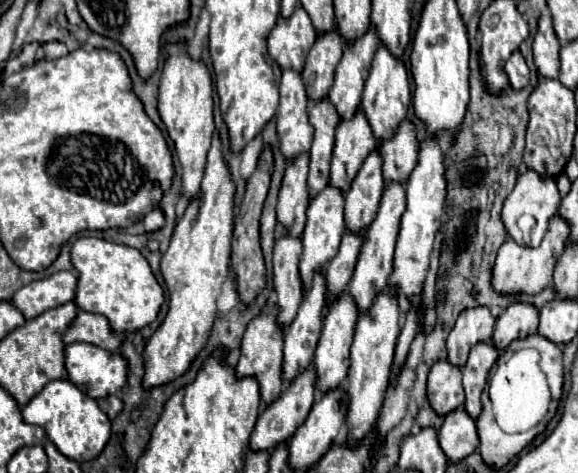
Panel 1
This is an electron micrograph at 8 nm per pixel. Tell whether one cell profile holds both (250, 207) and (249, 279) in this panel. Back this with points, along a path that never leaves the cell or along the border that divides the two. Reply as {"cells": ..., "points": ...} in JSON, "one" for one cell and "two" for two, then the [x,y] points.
{"cells":"one","points":[[252,243]]}

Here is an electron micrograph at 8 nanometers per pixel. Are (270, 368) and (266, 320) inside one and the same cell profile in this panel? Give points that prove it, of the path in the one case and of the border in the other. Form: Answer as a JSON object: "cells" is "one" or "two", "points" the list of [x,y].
{"cells":"one","points":[[272,343]]}

